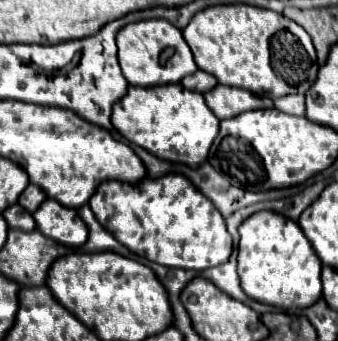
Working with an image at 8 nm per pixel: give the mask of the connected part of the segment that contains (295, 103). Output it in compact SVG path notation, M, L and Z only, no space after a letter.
M285 95L275 99L275 107L289 115L305 115L305 95Z

